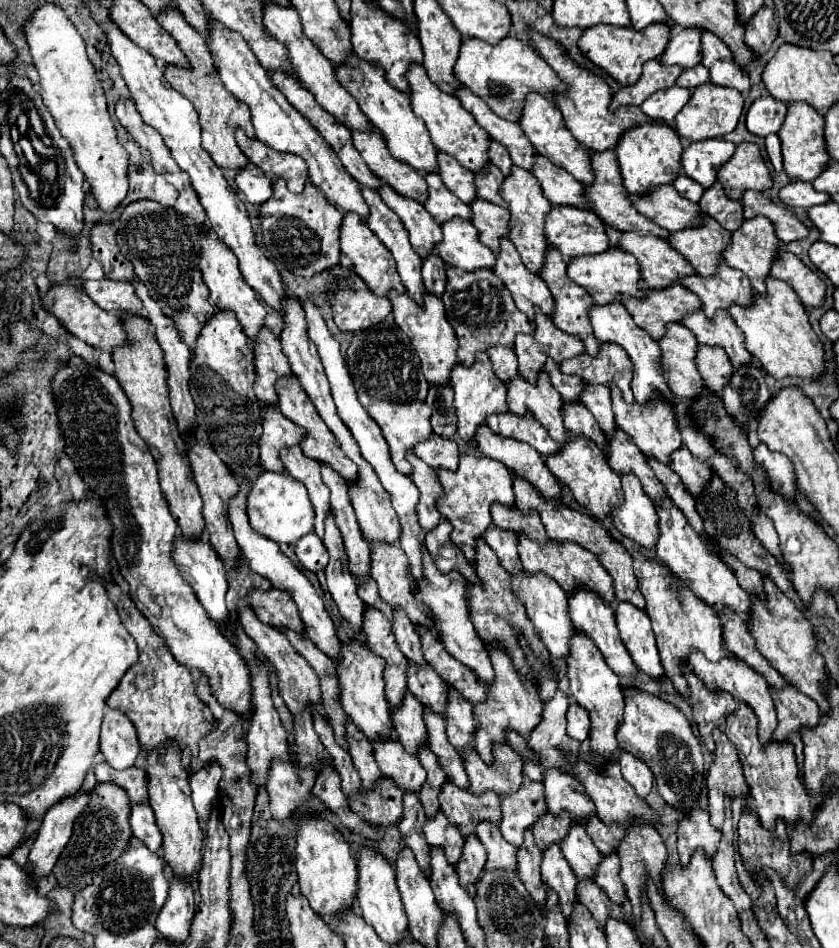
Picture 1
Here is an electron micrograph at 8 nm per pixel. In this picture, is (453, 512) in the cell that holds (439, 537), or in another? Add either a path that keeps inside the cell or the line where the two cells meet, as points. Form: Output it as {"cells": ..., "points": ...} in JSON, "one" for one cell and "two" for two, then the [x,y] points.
{"cells":"two","points":[[442,518],[447,519],[451,524],[452,531],[450,536],[452,542],[463,552],[464,558],[467,558],[467,561],[474,565]]}

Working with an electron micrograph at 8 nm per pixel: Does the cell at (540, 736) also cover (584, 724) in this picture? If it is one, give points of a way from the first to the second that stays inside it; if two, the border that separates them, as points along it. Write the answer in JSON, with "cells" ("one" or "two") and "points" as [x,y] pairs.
{"cells":"two","points":[[571,701],[566,714],[566,732],[567,735],[569,735],[569,737],[572,737],[573,739],[576,739],[577,741],[581,742]]}

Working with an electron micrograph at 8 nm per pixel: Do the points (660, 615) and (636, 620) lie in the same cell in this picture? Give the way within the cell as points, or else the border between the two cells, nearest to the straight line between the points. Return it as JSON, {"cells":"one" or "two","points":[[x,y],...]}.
{"cells":"two","points":[[645,610],[652,623],[652,630],[655,634],[656,646],[659,650],[661,663],[664,667],[664,674]]}

